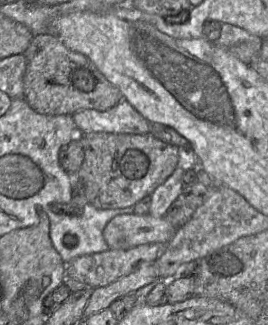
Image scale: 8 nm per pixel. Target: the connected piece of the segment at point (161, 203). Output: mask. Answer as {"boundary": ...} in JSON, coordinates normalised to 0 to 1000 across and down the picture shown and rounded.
{"boundary":[[[687,489],[619,557],[590,572],[563,603],[563,631],[552,658],[575,668],[612,668],[634,631],[675,600],[683,582],[679,542],[705,505],[705,489]]]}

